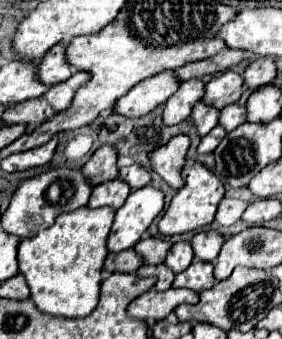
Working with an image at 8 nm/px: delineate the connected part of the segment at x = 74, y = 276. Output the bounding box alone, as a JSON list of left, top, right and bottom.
[19,208,113,318]

